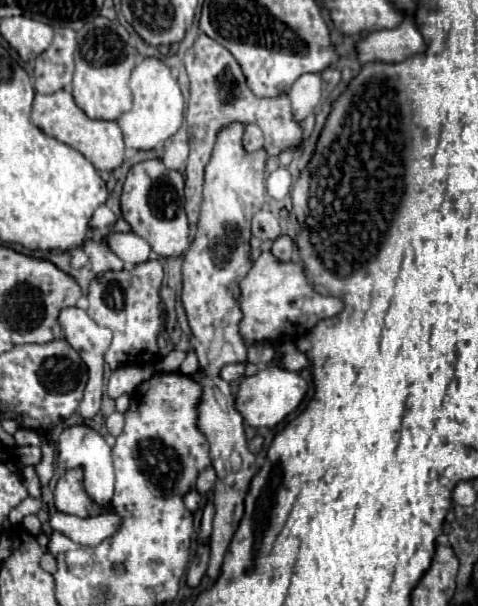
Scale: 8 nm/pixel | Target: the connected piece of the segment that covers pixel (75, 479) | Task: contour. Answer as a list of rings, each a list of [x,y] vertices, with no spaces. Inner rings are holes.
[[[81,468],[67,470],[55,488],[55,506],[59,512],[77,514],[77,516],[91,516],[105,512],[99,504],[91,502],[87,492],[83,490],[83,474]]]

